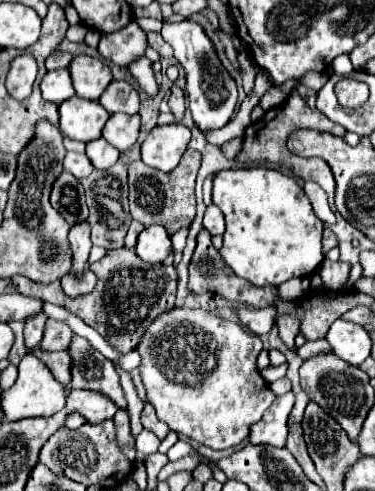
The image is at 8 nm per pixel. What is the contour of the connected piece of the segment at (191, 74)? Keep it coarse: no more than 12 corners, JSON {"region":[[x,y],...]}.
{"region":[[164,23],[202,131],[226,125],[236,81],[202,25]]}

